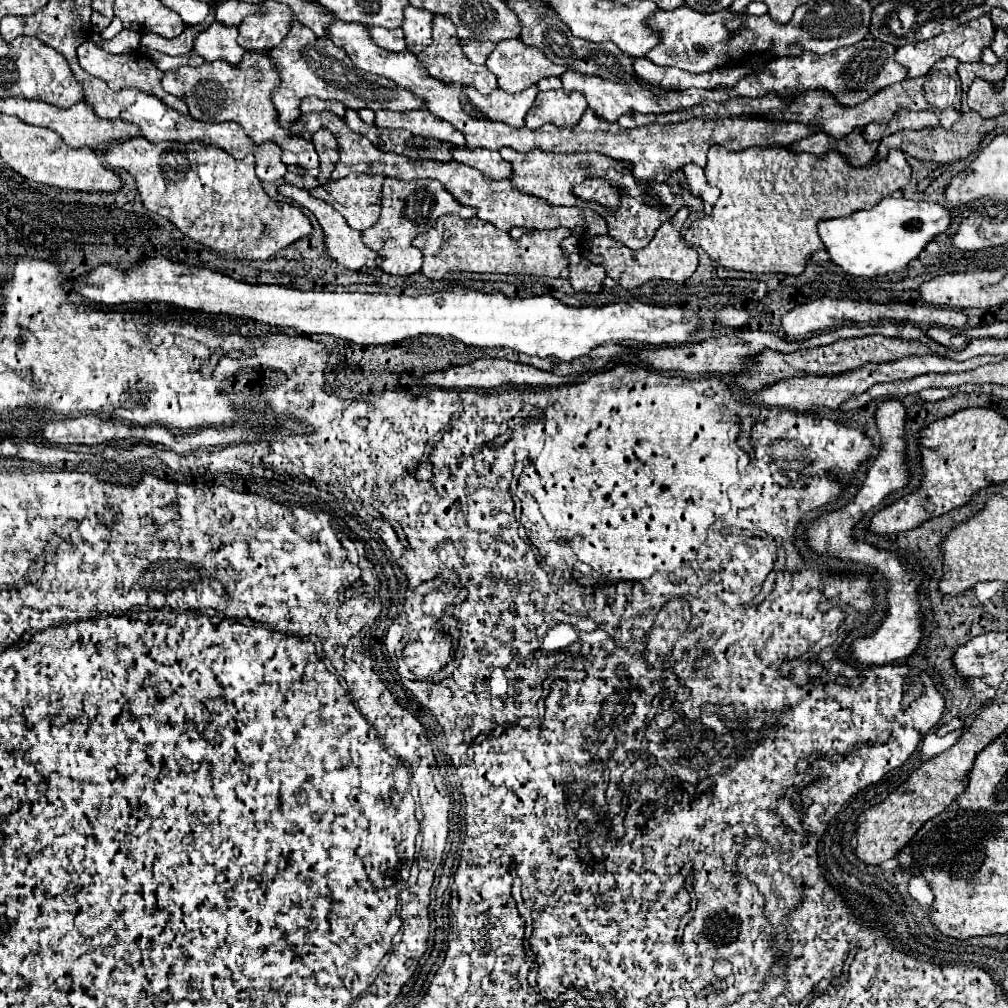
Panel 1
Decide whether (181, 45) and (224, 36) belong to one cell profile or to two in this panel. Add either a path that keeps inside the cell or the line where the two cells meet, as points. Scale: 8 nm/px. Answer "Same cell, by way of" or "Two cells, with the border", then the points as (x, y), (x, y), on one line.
Two cells, with the border (193, 50), (196, 36), (198, 36), (200, 32), (206, 30), (206, 28), (209, 28), (216, 20)

